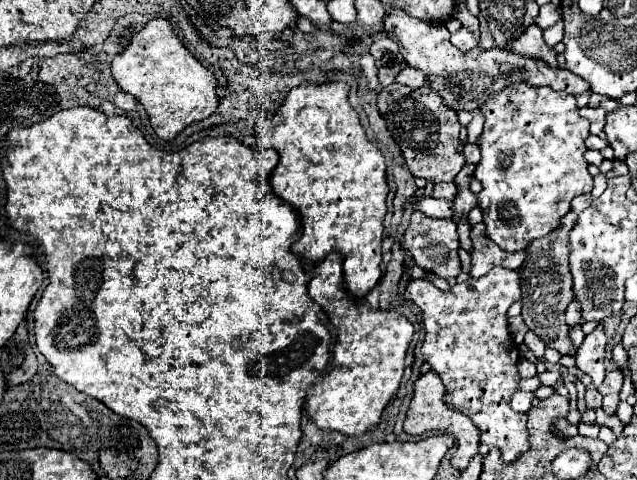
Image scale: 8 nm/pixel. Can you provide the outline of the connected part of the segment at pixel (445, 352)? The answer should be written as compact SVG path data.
M495 267L479 279L455 283L449 291L437 289L429 279L411 279L405 289L405 297L413 301L423 313L425 339L421 343L421 353L423 353L423 359L431 365L431 369L441 377L447 389L443 397L445 405L449 409L461 411L467 417L471 417L475 427L481 431L483 447L499 447L503 461L507 463L517 459L521 453L529 449L527 415L515 413L509 407L511 393L517 391L517 383L519 383L519 373L517 373L519 349L507 329L507 311L515 301L521 299L521 285L519 285L517 271Z

